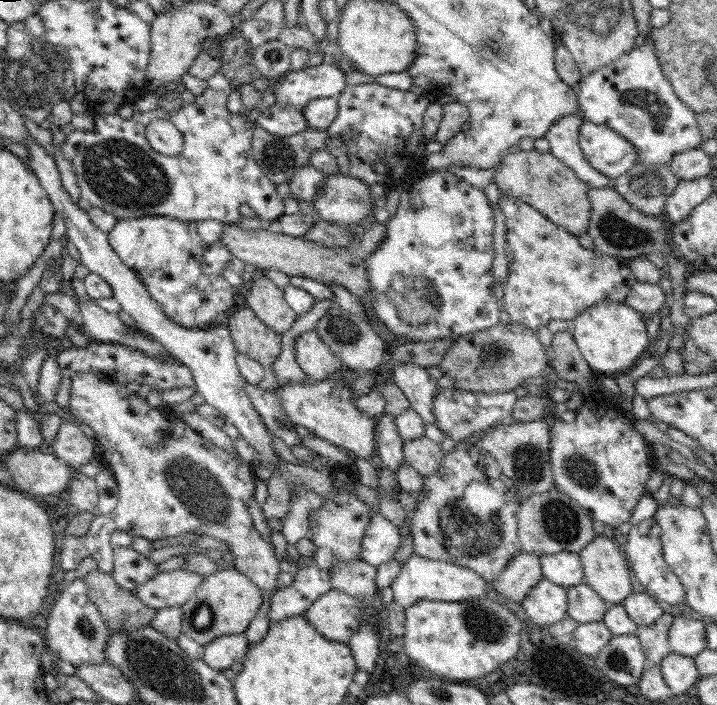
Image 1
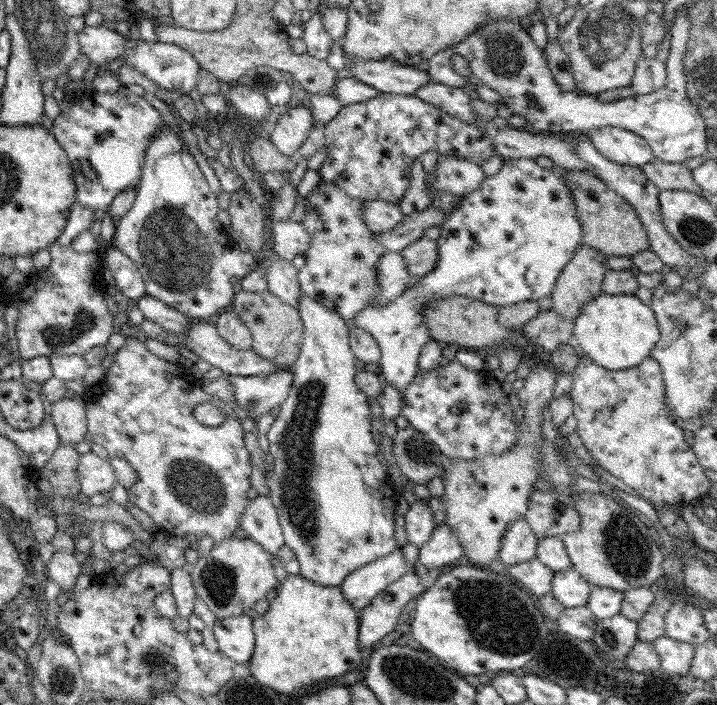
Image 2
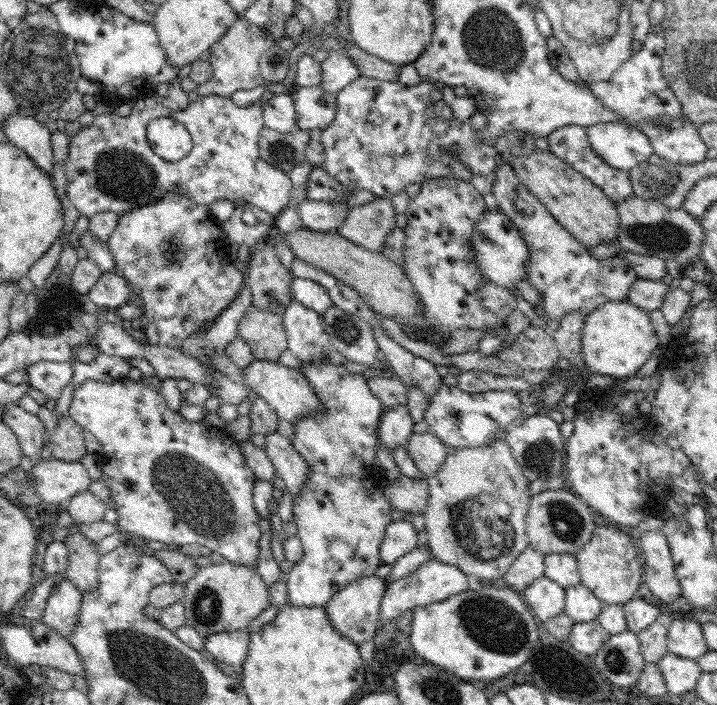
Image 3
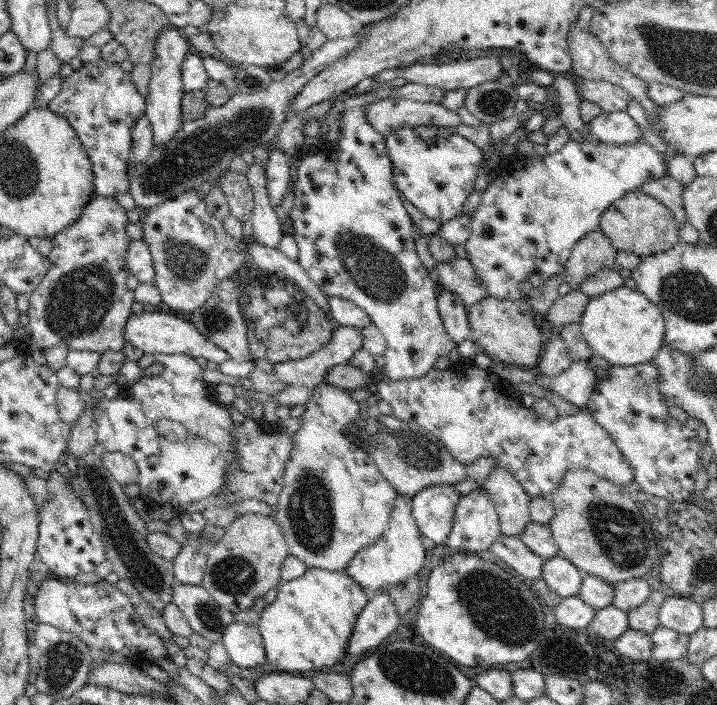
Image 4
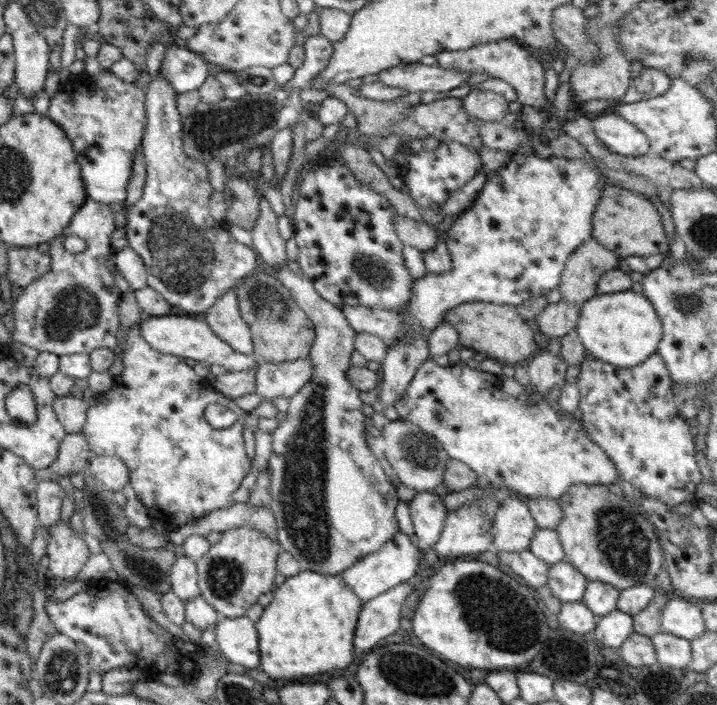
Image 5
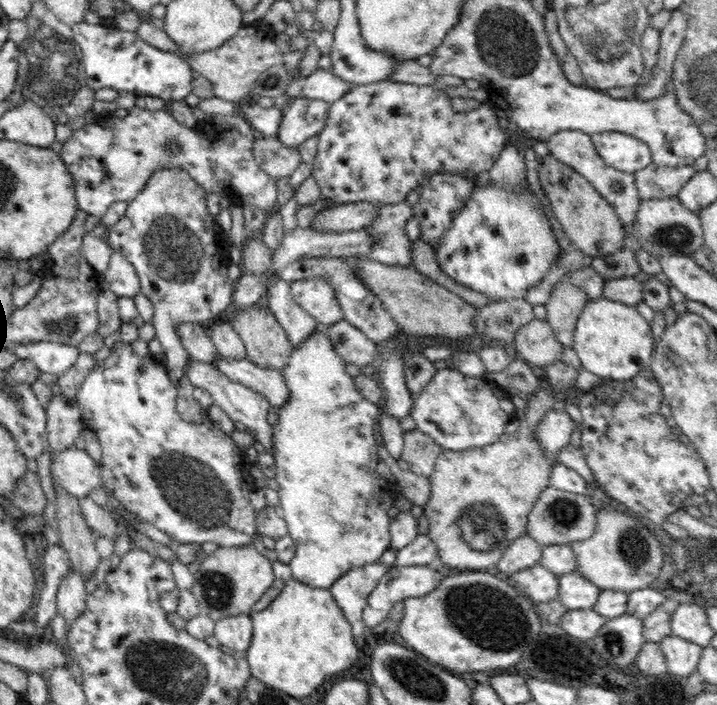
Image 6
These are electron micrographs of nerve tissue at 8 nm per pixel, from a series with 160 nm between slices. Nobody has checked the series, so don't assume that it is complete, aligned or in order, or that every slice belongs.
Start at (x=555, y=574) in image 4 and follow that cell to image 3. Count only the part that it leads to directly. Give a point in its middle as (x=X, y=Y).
(x=582, y=605)

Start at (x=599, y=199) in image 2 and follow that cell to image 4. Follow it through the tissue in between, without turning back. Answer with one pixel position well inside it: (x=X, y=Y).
(x=638, y=224)

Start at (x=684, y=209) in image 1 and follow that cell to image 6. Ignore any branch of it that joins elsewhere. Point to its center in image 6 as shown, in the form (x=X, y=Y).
(x=702, y=189)

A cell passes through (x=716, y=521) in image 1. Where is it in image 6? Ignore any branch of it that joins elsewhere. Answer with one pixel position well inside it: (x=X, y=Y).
(x=692, y=368)

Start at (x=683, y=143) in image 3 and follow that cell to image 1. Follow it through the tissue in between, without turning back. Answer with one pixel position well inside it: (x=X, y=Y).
(x=691, y=165)

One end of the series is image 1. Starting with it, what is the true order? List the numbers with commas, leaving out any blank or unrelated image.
1, 3, 6, 2, 5, 4

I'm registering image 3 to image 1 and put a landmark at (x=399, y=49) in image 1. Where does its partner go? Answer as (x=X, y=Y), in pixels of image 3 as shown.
(x=399, y=43)

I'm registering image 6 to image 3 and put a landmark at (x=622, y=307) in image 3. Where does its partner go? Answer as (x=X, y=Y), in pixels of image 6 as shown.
(x=611, y=309)

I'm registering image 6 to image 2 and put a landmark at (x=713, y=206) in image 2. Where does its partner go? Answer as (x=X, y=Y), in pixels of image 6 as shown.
(x=708, y=211)

